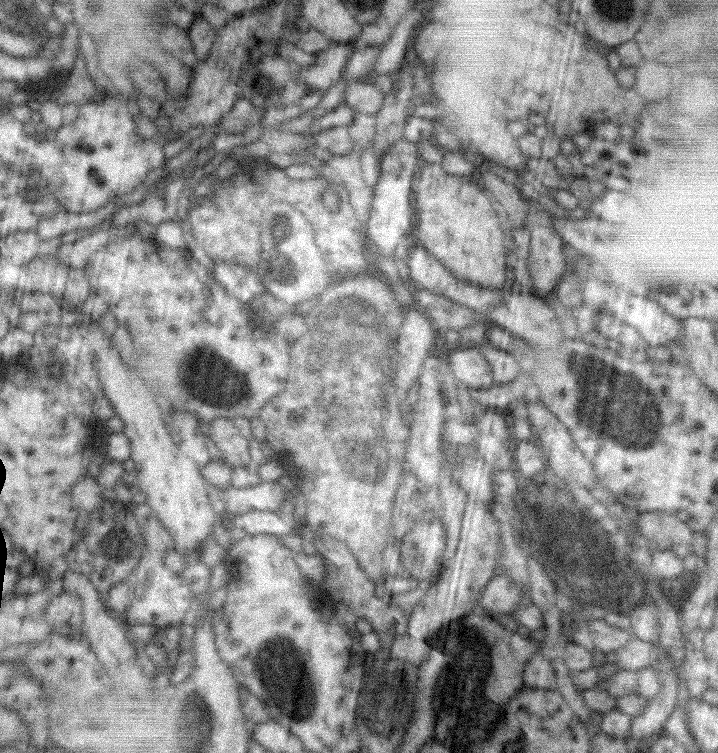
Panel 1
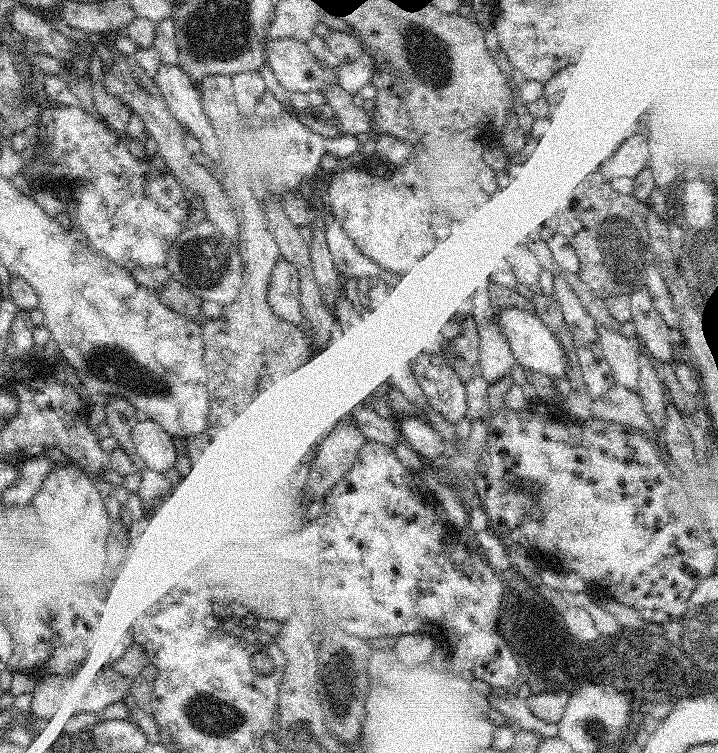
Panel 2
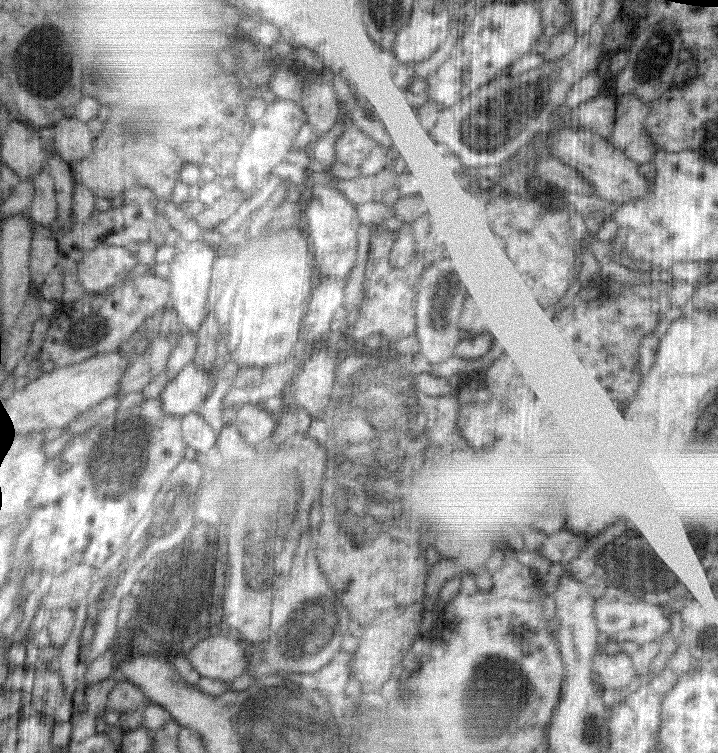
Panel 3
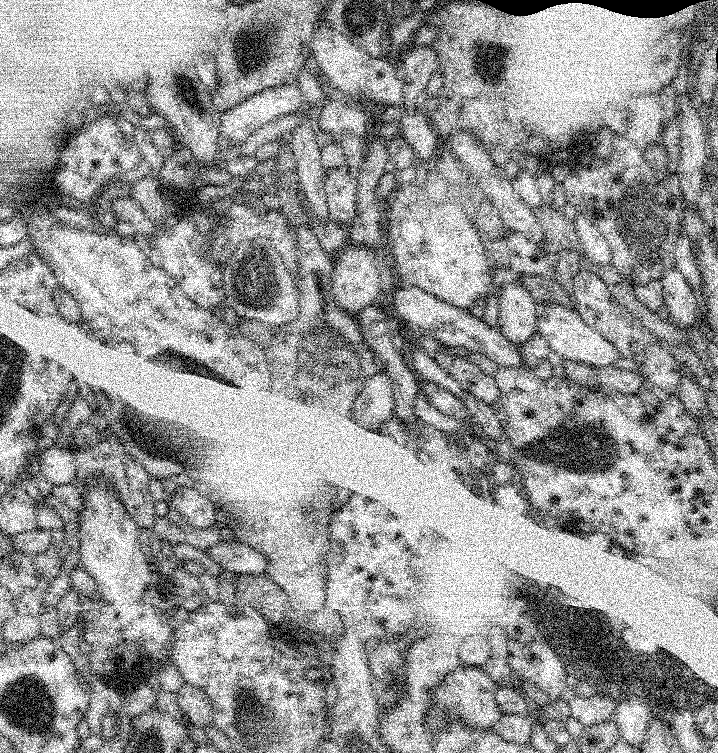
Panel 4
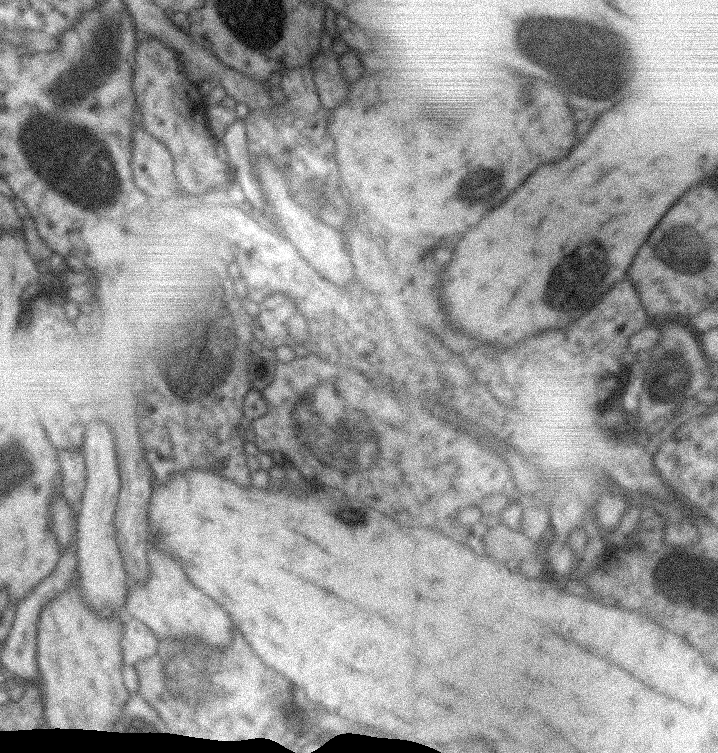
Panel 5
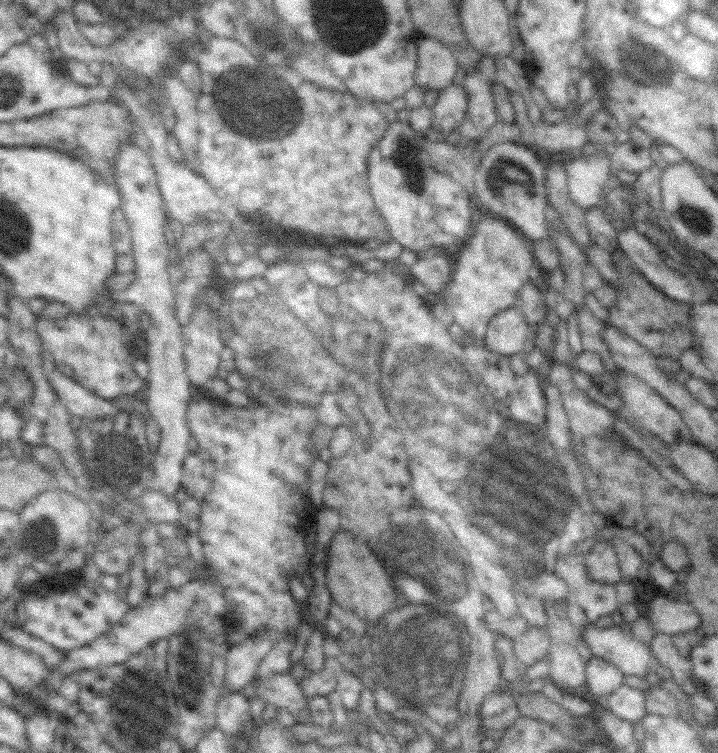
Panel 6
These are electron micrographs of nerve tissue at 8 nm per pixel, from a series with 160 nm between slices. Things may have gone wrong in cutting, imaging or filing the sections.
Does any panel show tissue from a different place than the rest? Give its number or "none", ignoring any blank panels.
5

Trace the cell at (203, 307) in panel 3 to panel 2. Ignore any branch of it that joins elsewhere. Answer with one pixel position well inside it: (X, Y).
(495, 358)

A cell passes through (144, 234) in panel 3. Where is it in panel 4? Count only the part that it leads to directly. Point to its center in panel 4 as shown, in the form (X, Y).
(642, 214)

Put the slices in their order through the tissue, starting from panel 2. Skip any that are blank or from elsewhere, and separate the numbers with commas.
2, 4, 1, 3, 6

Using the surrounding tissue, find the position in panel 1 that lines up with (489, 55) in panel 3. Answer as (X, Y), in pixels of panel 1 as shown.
(266, 18)

